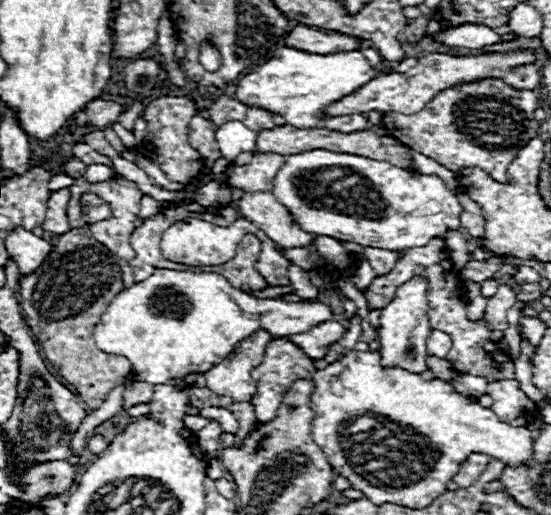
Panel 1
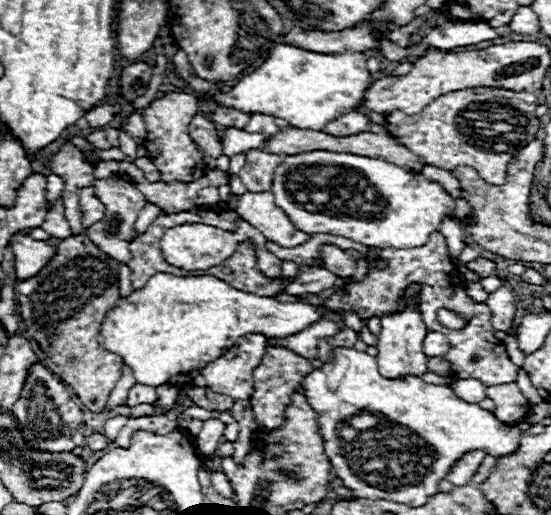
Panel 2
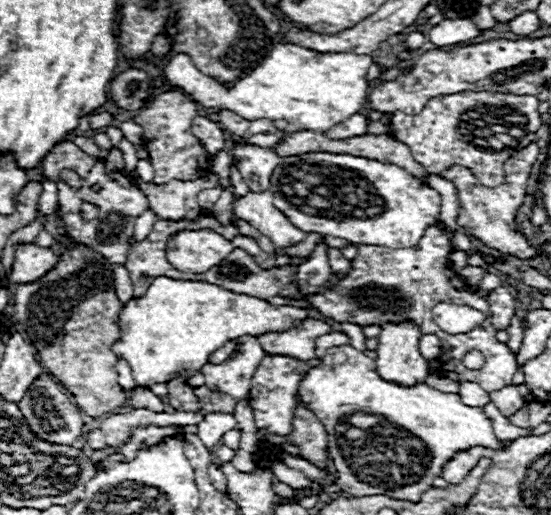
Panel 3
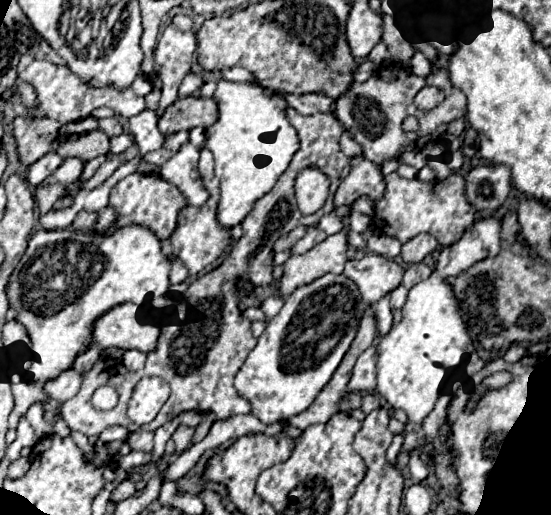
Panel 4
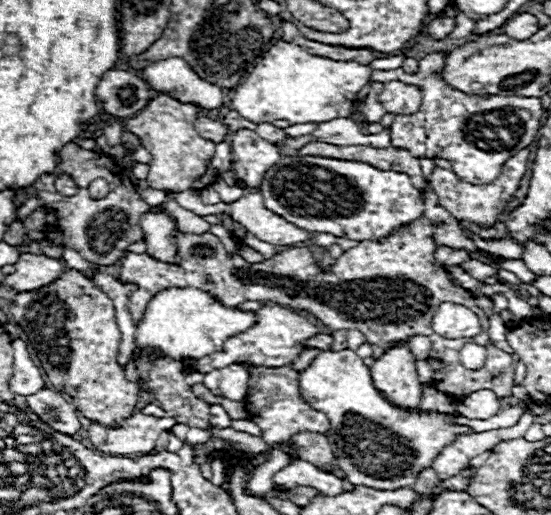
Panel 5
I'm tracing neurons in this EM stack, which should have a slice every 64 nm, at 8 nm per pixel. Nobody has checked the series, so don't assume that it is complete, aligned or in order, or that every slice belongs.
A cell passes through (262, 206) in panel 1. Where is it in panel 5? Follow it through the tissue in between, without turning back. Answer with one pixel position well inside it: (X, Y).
(251, 211)

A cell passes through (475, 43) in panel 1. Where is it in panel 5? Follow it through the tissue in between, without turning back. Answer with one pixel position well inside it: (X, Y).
(441, 28)

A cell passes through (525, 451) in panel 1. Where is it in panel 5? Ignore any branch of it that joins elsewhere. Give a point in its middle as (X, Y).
(338, 384)

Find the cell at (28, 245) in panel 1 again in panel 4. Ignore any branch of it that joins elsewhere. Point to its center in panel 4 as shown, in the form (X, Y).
(364, 26)

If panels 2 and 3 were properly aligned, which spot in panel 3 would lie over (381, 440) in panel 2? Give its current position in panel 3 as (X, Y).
(381, 440)

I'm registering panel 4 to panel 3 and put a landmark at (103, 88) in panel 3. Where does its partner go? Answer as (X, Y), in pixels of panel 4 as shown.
(500, 166)

